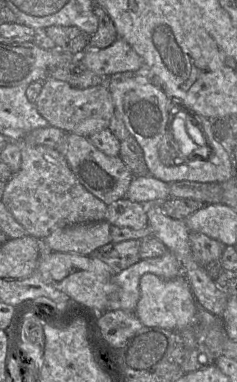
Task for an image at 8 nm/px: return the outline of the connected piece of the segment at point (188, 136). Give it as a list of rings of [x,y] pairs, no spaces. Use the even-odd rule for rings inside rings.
[[[181,106],[171,112],[168,128],[159,142],[159,159],[166,166],[178,166],[193,158],[207,159],[210,147],[192,113]]]

